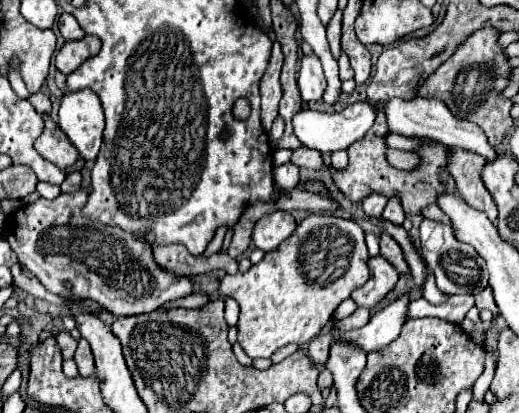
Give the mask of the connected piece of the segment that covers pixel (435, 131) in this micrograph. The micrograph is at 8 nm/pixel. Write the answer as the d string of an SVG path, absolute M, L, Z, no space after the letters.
M392 98L386 104L386 116L388 116L388 126L392 132L402 134L402 136L426 136L438 142L446 142L446 146L450 148L462 148L462 150L470 150L476 152L480 156L484 156L488 162L494 162L498 152L494 150L494 146L488 142L484 130L480 126L476 126L470 120L460 120L456 118L450 108L434 98L414 98L410 102Z

